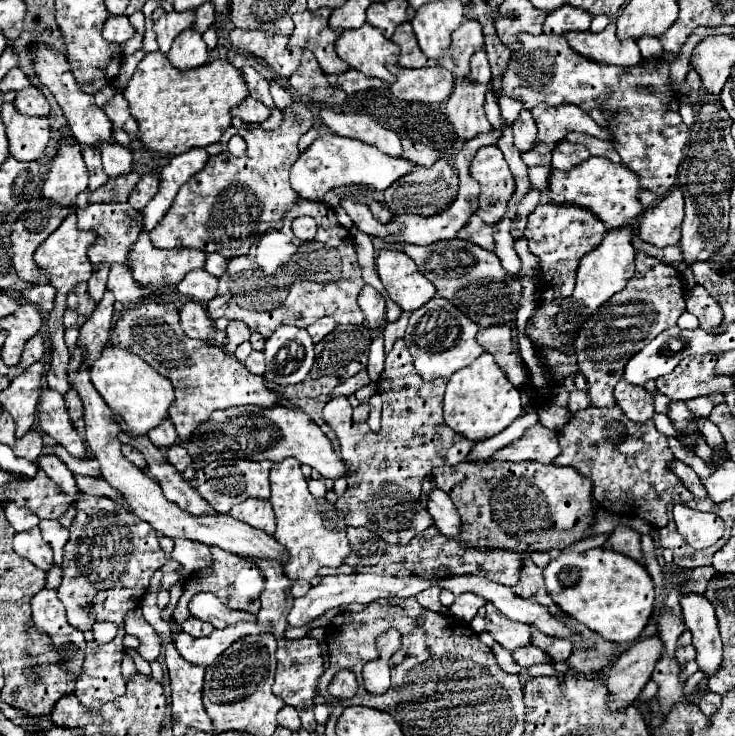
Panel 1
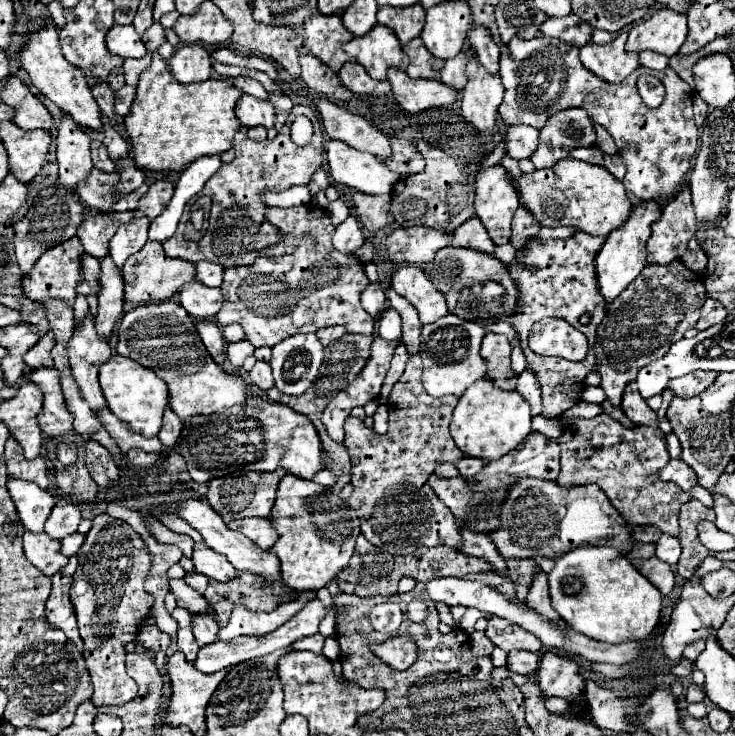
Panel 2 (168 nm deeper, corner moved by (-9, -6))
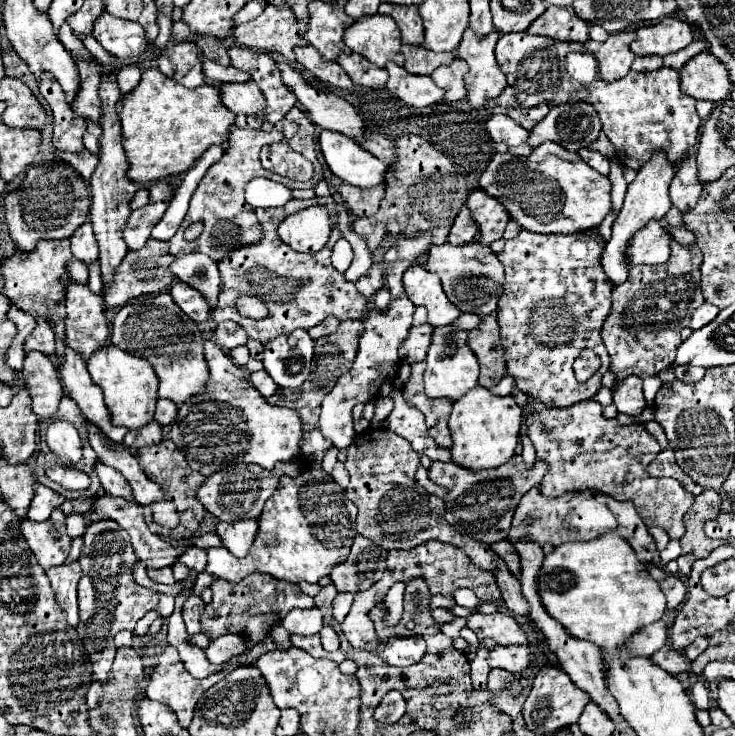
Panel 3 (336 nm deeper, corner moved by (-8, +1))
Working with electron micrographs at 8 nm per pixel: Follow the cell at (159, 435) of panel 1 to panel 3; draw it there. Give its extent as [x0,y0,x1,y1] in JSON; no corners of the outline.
[155,400,177,426]

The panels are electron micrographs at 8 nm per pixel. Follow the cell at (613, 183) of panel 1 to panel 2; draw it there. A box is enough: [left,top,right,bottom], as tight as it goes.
[510,157,632,237]

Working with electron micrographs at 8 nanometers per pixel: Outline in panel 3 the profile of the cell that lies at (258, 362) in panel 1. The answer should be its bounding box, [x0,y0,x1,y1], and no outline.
[251,370,277,396]

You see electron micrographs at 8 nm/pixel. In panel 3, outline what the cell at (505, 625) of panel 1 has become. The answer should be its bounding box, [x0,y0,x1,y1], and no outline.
[467,612,527,646]

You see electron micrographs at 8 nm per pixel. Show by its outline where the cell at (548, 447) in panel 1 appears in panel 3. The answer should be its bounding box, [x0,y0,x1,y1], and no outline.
[429,454,549,544]

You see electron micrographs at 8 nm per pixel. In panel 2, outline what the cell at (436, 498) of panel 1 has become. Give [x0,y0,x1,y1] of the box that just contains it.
[460,529,508,577]

